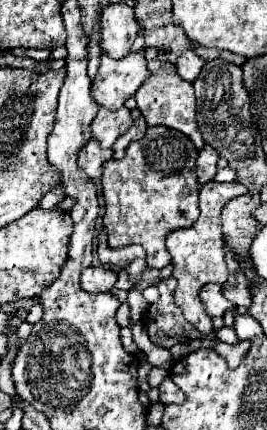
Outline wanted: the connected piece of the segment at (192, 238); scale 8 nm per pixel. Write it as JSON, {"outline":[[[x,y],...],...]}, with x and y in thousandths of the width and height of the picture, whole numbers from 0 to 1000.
{"outline":[[[775,421],[753,430],[745,444],[745,481],[753,500],[723,528],[685,528],[655,533],[625,547],[625,579],[640,588],[640,616],[648,616],[648,649],[663,649],[655,667],[655,705],[685,719],[693,742],[760,779],[760,788],[790,798],[820,798],[798,784],[798,756],[790,737],[768,728],[760,705],[738,695],[745,667],[768,658],[843,658],[850,653],[850,616],[843,616],[843,593],[835,593],[835,542],[828,542],[828,486],[835,477],[873,463],[880,453],[918,449],[910,430],[888,426],[820,426],[820,421]]]}

